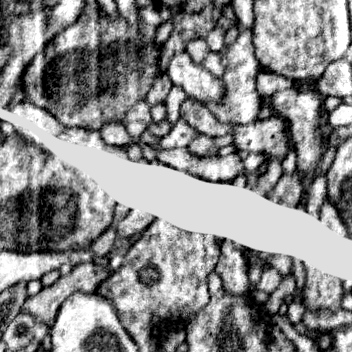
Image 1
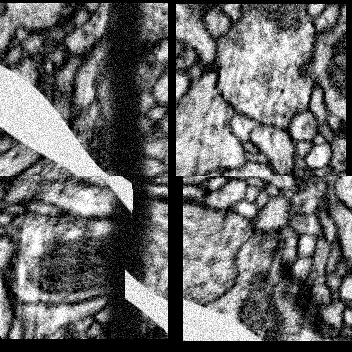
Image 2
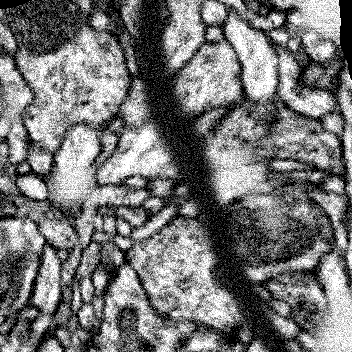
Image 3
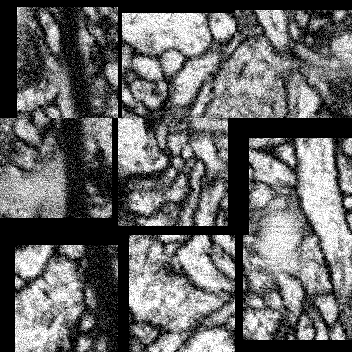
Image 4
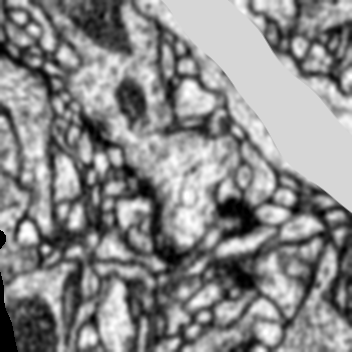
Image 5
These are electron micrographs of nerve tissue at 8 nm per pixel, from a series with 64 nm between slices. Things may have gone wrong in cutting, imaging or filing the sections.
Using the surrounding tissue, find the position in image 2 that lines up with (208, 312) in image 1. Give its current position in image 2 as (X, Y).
(237, 296)

